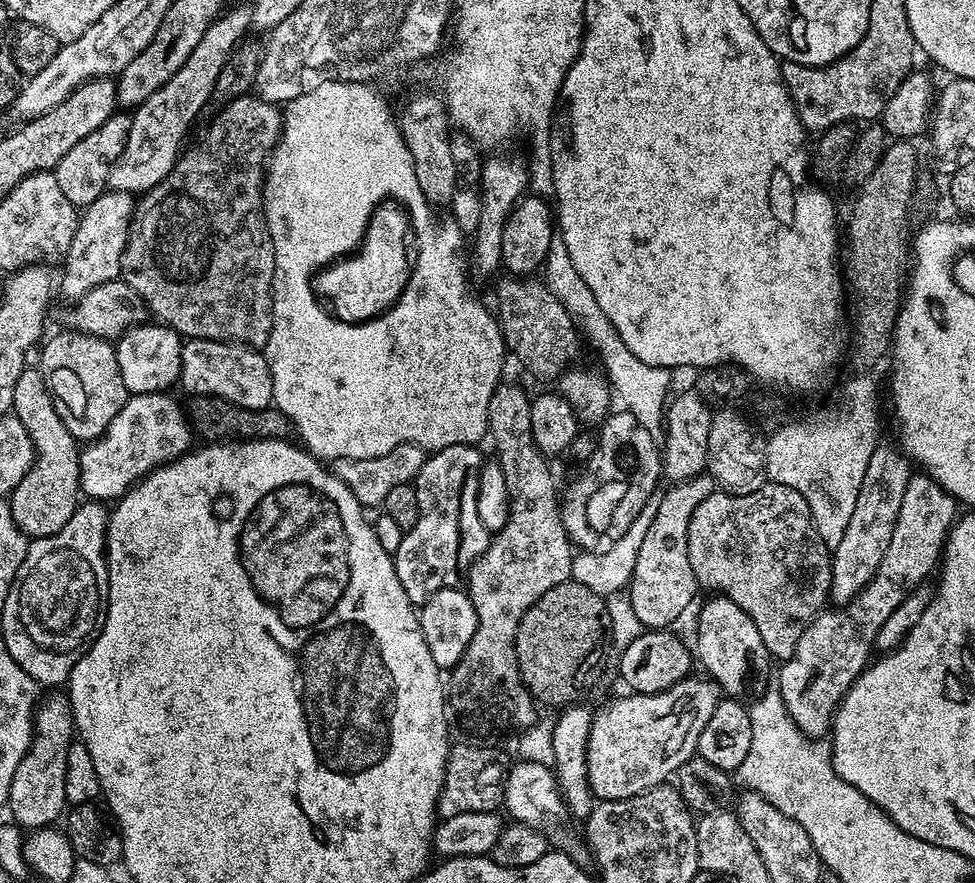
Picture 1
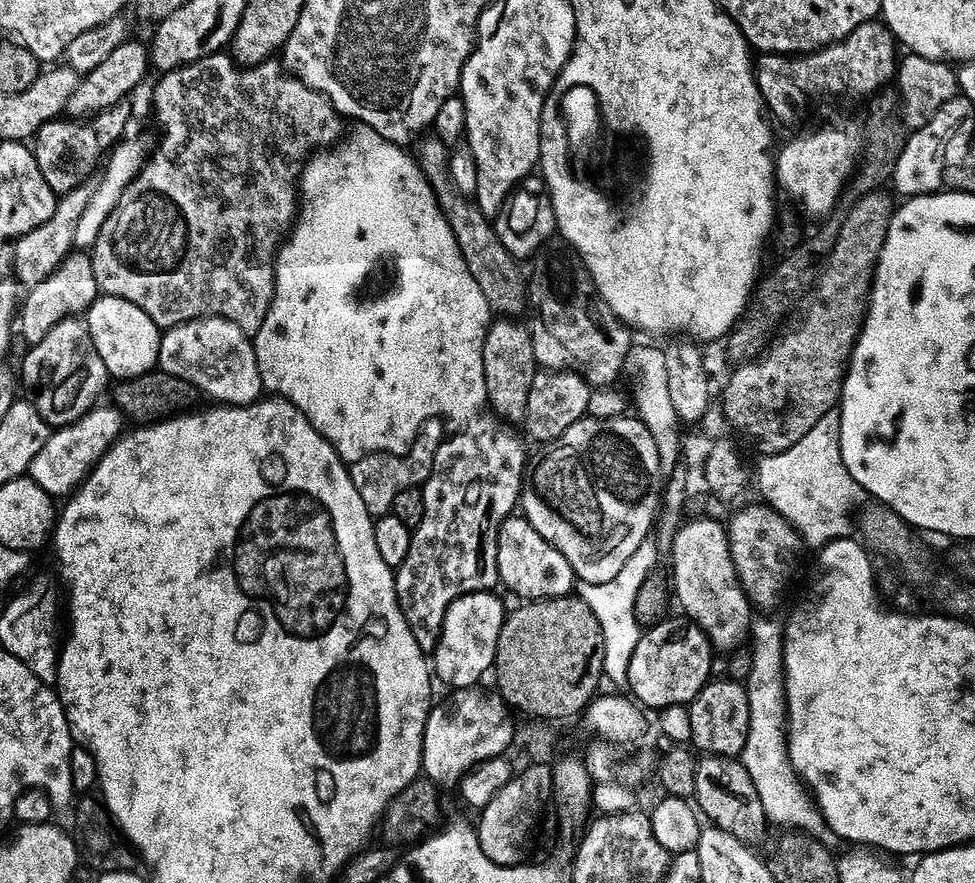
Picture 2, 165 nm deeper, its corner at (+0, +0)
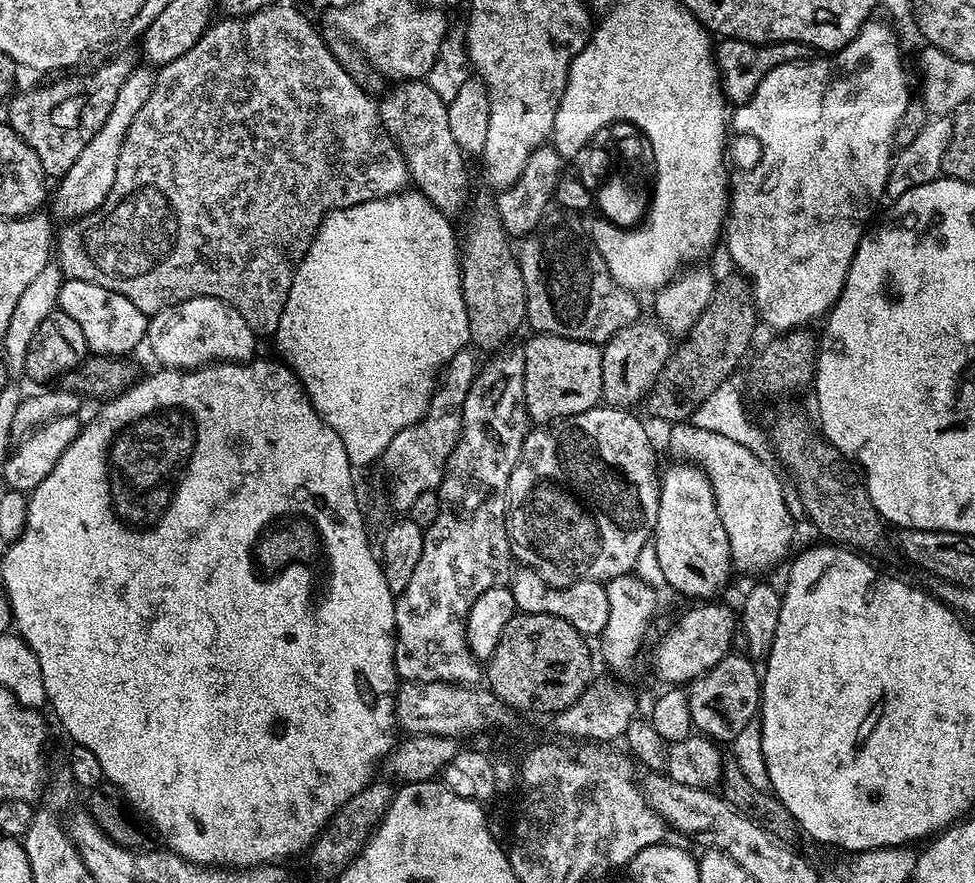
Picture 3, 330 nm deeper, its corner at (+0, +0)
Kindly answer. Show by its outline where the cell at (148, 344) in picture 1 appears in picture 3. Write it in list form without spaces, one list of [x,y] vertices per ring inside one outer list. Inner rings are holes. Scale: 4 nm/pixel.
[[[65,279],[61,286],[59,311],[70,314],[78,326],[82,326],[82,334],[86,334],[89,353],[97,356],[118,356],[121,358],[132,354],[136,347],[145,343],[148,334],[149,317],[130,298],[118,294],[114,290],[106,290],[106,286],[94,286],[94,282]]]

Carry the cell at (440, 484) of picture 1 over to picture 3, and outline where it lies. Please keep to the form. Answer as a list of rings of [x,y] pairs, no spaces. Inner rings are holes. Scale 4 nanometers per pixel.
[[[519,351],[507,352],[493,355],[489,359],[492,361],[477,371],[463,393],[460,441],[448,459],[448,469],[438,489],[438,518],[424,529],[422,558],[406,590],[396,596],[396,675],[404,682],[476,686],[482,680],[481,661],[472,653],[466,638],[468,615],[470,606],[474,606],[486,590],[503,585],[509,575],[508,563],[513,563],[514,557],[508,542],[508,483],[530,431],[524,389],[524,357]]]

